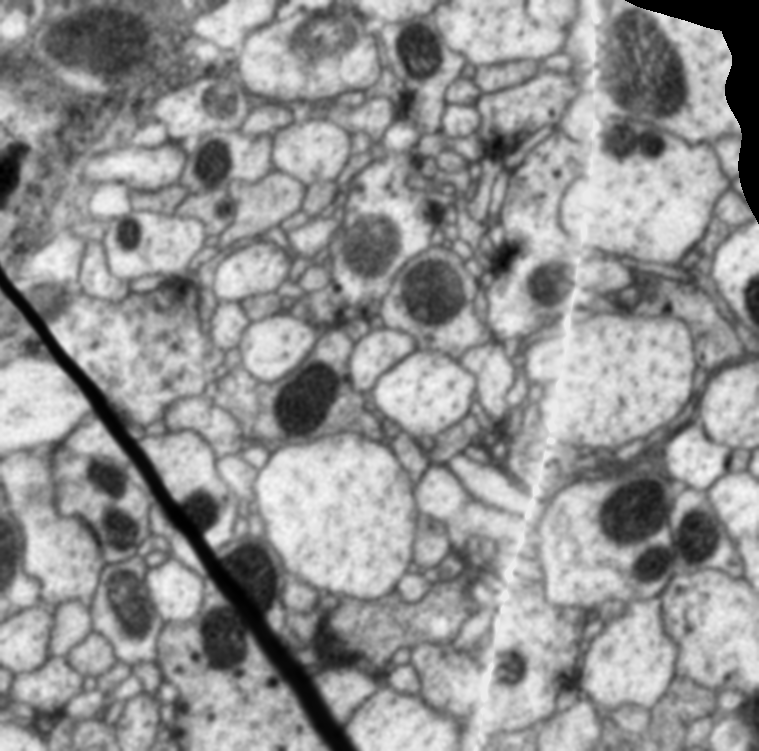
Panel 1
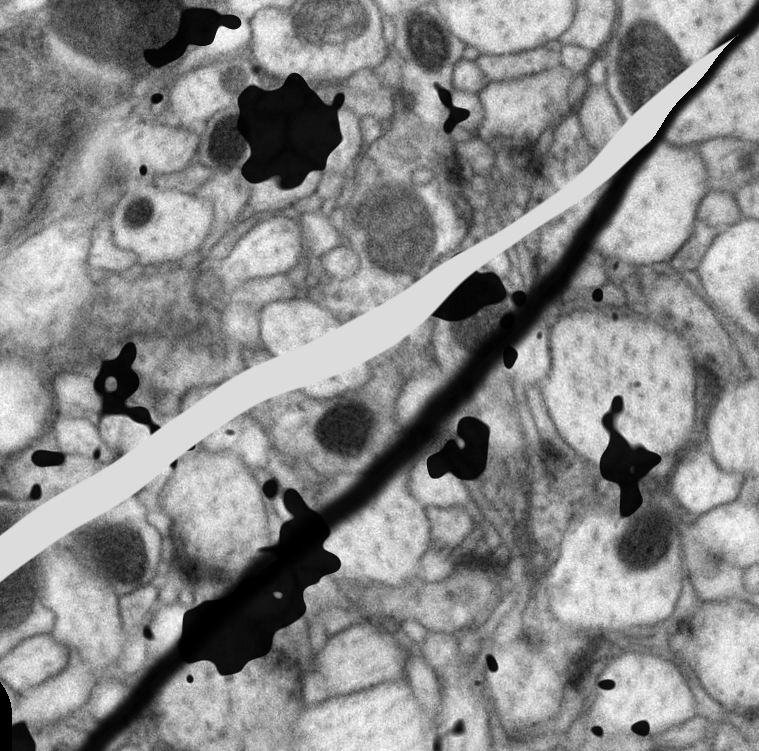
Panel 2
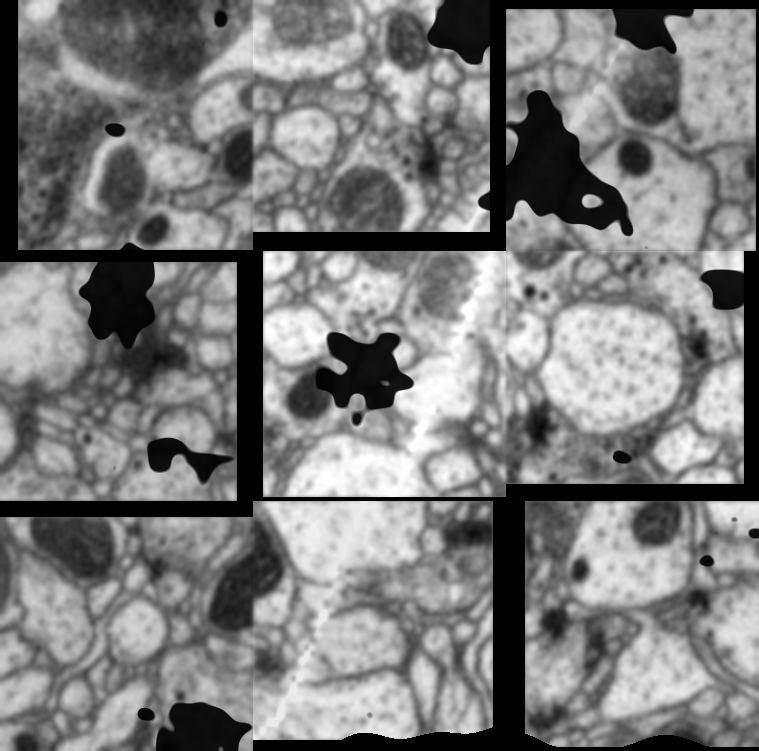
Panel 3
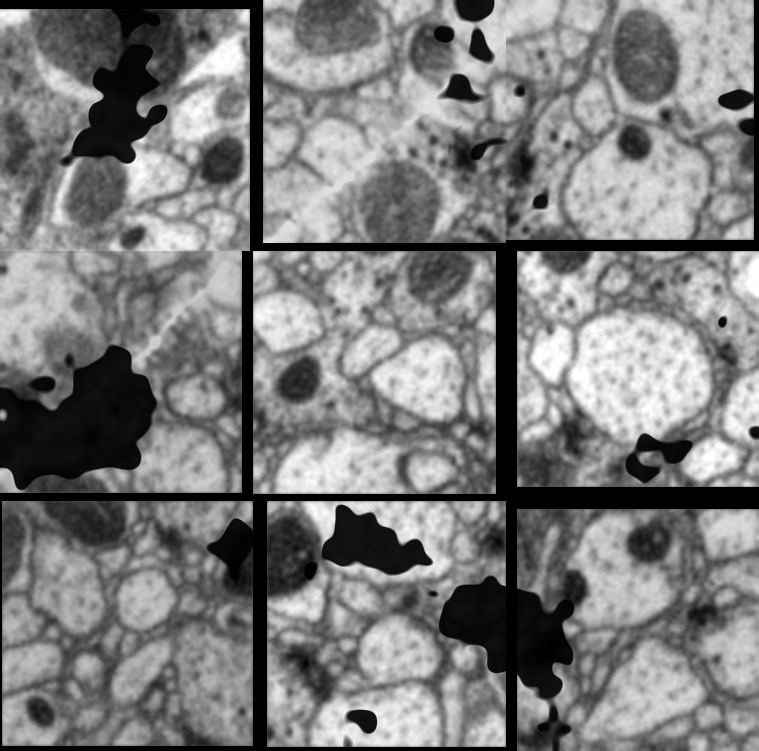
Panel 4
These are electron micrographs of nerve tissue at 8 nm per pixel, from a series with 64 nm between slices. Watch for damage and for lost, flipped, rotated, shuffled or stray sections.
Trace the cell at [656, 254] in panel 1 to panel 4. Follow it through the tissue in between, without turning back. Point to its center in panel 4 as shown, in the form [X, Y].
[637, 194]

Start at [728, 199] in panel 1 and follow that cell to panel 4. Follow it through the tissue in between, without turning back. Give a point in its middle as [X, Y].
[727, 206]

